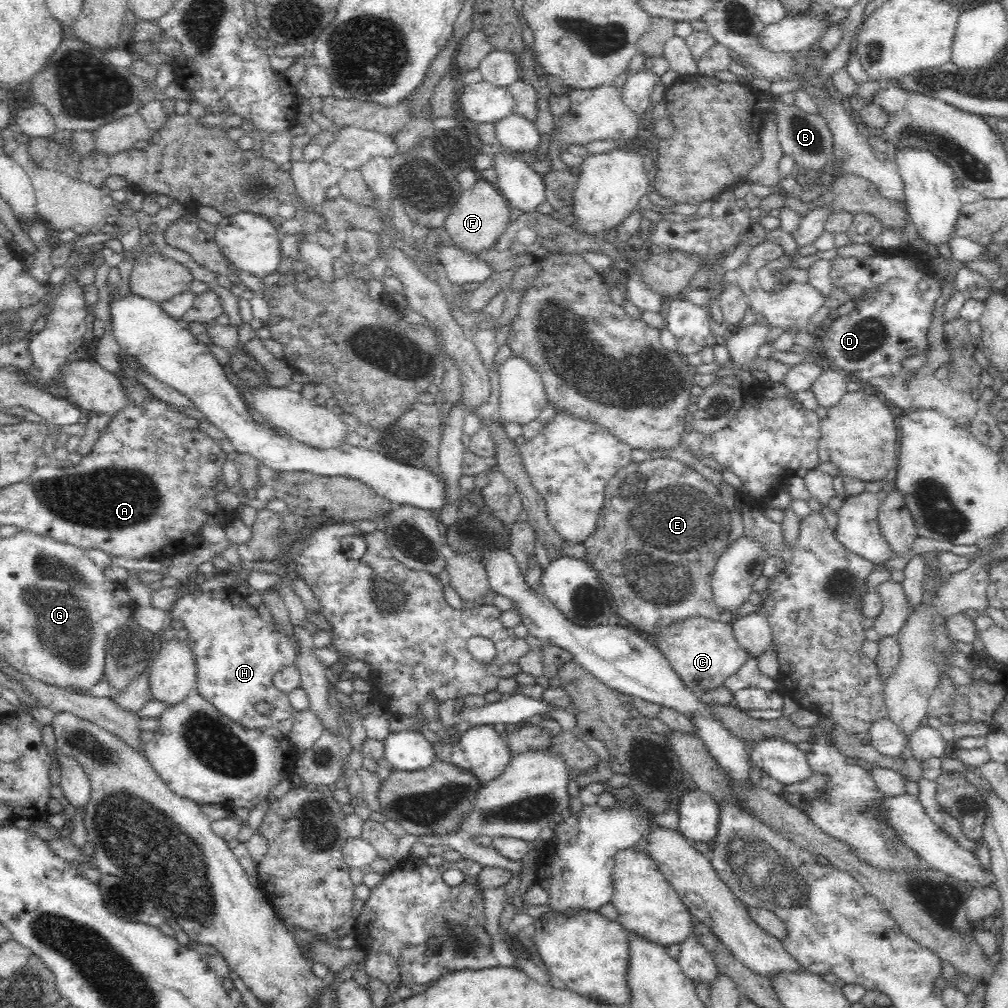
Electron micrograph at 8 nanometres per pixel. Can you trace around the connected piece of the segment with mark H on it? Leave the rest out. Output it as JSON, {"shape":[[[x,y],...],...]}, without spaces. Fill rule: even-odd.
{"shape":[[[236,588],[216,589],[212,592],[196,592],[182,596],[174,607],[168,612],[170,620],[179,618],[188,630],[188,647],[196,655],[198,667],[197,690],[216,710],[230,720],[251,729],[278,727],[282,720],[291,718],[294,710],[286,692],[278,691],[274,685],[274,676],[282,668],[295,663],[297,651],[294,650],[291,636],[286,630],[277,625],[269,625],[254,606],[247,604],[245,597],[241,596]],[[264,701],[272,705],[269,713],[258,713],[255,706]]]}

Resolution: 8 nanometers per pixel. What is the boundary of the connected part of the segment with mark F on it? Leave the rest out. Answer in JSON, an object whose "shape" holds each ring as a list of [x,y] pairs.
{"shape":[[[482,179],[478,180],[469,190],[462,192],[452,212],[446,217],[444,227],[457,246],[468,253],[478,253],[485,250],[484,248],[490,248],[498,237],[506,232],[514,214],[498,188]]]}

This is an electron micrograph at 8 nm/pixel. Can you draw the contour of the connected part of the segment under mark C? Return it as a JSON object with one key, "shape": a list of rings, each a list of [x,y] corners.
{"shape":[[[700,616],[668,626],[654,638],[646,638],[670,661],[672,669],[678,673],[686,688],[697,693],[722,687],[726,678],[739,672],[750,660],[748,651],[736,642],[731,623],[716,622]]]}

